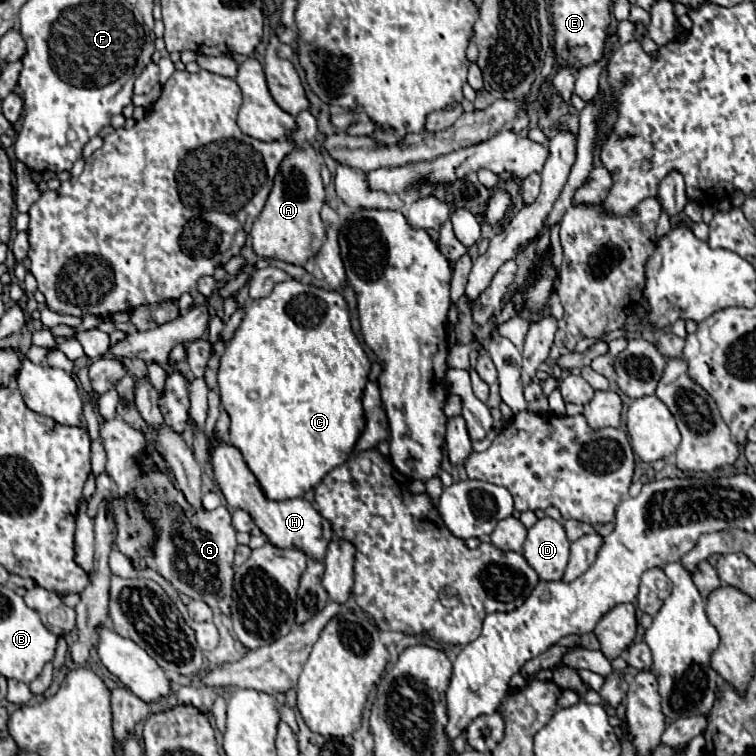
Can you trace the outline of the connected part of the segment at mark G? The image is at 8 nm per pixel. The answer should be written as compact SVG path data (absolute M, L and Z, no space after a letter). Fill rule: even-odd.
M99 417L99 441L107 453L107 473L119 487L119 495L135 495L147 507L147 515L155 521L159 529L159 539L153 549L153 559L159 573L171 581L171 585L191 597L201 599L209 607L219 607L229 613L231 589L233 589L233 553L237 549L235 529L231 525L231 513L227 507L217 507L215 511L197 513L185 497L175 489L165 473L143 473L139 467L139 455L145 451L147 443L139 431L127 425L123 419L103 419Z

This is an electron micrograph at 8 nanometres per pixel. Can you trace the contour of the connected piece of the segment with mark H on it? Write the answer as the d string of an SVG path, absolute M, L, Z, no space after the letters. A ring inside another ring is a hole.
M217 443L215 445L215 449L211 453L211 463L213 463L215 479L217 479L219 487L221 487L227 503L231 507L245 509L253 517L257 527L267 535L267 539L275 547L285 549L285 547L293 545L293 547L303 549L311 559L323 561L327 545L333 539L333 529L331 529L331 523L325 517L321 517L319 511L315 511L313 505L305 497L285 499L285 501L267 499L263 495L259 483L257 483L257 477L251 473L247 463L243 461L241 453L235 447L231 447L229 443Z

